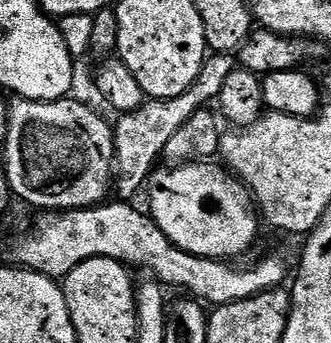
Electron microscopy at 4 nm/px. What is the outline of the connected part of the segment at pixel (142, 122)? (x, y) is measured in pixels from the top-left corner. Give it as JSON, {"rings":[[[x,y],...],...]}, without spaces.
{"rings":[[[215,53],[207,60],[196,82],[177,98],[149,99],[135,111],[124,112],[114,124],[114,162],[116,163],[119,183],[115,189],[122,194],[122,198],[129,199],[135,190],[150,178],[155,161],[164,154],[167,141],[178,132],[196,111],[202,110],[211,100],[216,100],[220,92],[218,81],[224,74],[231,73],[238,68],[236,56],[231,53]]]}

